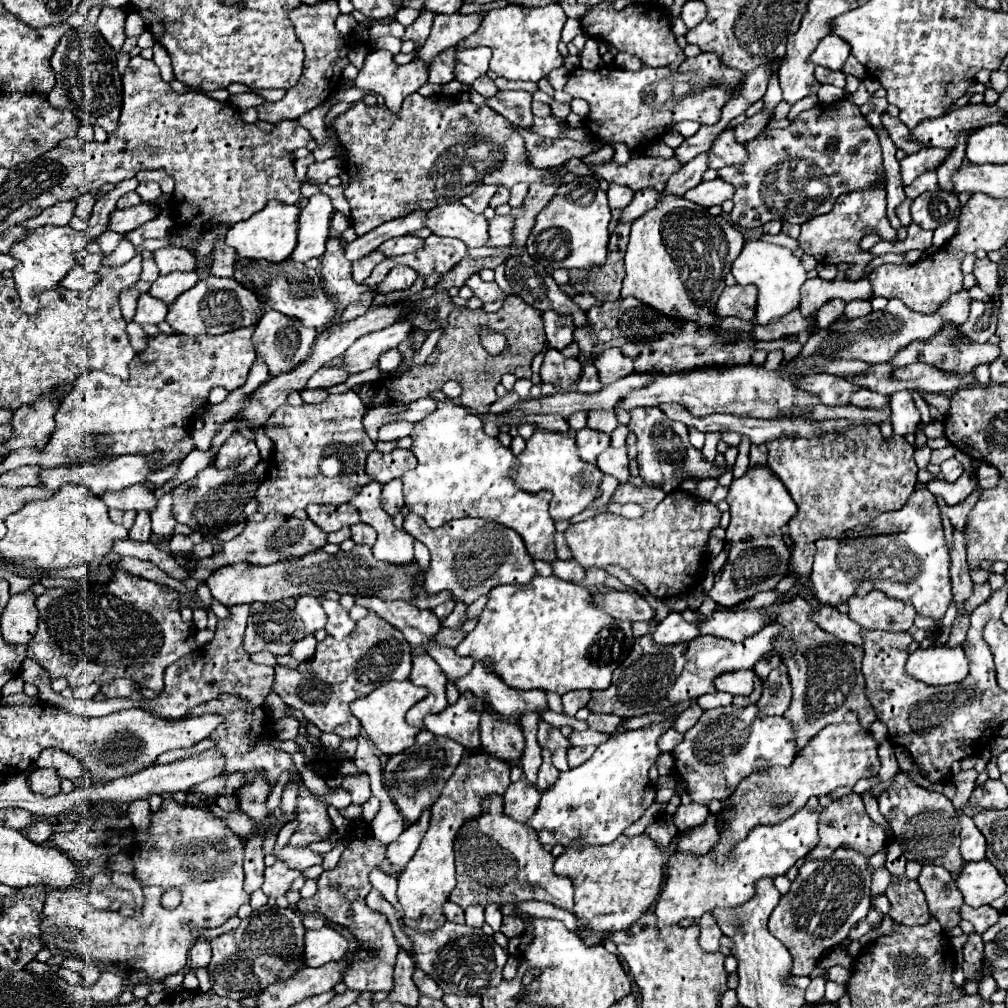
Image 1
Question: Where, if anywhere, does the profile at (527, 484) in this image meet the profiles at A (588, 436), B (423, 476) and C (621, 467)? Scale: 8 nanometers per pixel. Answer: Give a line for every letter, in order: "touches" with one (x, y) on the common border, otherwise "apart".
A: touches (579, 454)
B: touches (531, 492)
C: touches (600, 469)

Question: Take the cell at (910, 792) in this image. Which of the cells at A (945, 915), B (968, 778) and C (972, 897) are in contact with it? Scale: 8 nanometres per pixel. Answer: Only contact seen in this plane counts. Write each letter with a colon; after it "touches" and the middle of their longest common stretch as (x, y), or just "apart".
A: touches (941, 867)
B: touches (953, 806)
C: touches (960, 869)

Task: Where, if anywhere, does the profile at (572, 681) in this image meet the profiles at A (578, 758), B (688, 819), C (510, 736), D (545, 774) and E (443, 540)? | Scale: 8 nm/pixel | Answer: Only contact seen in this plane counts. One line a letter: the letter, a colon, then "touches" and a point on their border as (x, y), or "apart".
A: apart
B: apart
C: apart
D: apart
E: touches (511, 584)

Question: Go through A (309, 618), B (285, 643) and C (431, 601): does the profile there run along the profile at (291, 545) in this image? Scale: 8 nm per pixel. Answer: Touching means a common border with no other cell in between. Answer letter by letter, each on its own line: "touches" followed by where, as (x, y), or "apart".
A: apart
B: apart
C: touches (309, 552)

